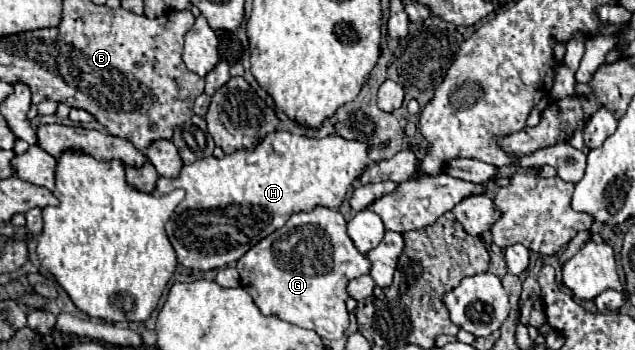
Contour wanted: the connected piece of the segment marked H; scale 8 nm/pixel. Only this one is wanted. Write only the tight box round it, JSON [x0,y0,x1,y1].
[154,131,368,271]

